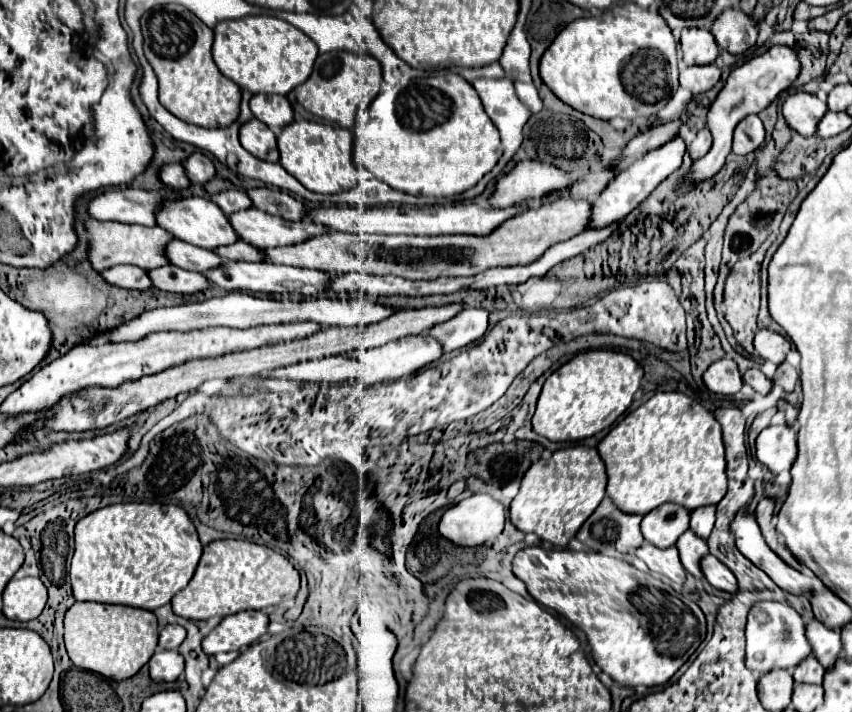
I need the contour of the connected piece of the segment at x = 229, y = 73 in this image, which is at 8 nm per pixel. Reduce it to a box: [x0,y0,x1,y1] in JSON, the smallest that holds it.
[213,15,317,95]

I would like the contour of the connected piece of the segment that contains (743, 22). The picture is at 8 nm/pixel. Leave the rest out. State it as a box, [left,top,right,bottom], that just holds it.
[711,9,757,55]

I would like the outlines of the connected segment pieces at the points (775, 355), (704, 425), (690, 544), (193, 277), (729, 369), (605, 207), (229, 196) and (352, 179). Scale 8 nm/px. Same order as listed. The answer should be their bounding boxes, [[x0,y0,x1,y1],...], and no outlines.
[[755,329,791,365],[597,393,727,515],[677,531,709,579],[149,265,213,293],[703,357,743,395],[587,137,685,229],[211,189,253,215],[277,121,357,193]]

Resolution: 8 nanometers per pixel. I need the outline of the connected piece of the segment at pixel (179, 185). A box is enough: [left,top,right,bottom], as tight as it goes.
[161,165,191,189]

